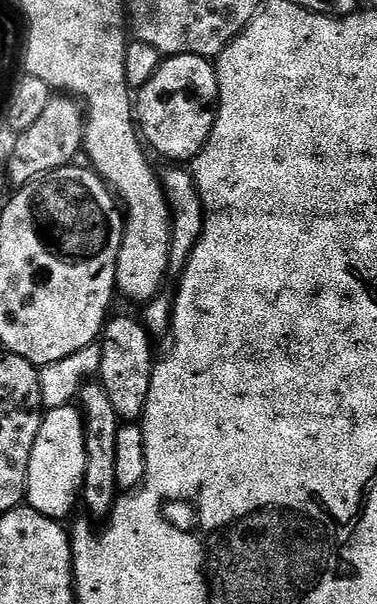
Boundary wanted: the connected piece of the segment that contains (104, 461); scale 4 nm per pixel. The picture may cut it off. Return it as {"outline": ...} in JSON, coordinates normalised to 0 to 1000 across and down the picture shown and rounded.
{"outline":[[[233,631],[220,636],[204,656],[204,667],[220,684],[231,752],[215,833],[218,838],[231,838],[236,851],[284,856],[305,839],[308,826],[321,820],[310,803],[310,710],[321,704],[321,695],[300,677],[279,644],[260,631]]]}

